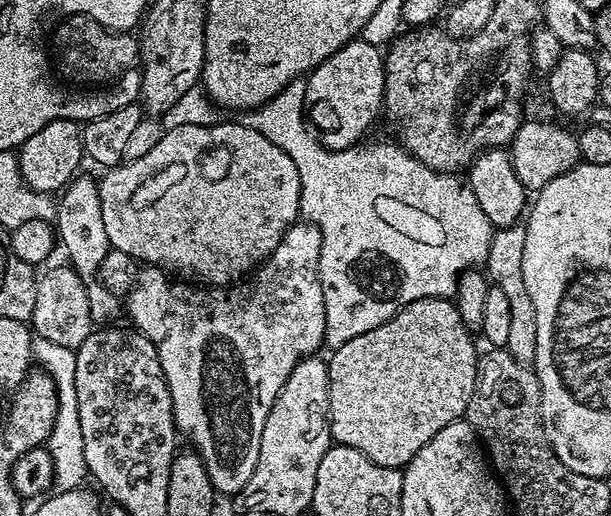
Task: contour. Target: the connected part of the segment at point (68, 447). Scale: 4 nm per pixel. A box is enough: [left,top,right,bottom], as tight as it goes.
[32,339,89,491]

